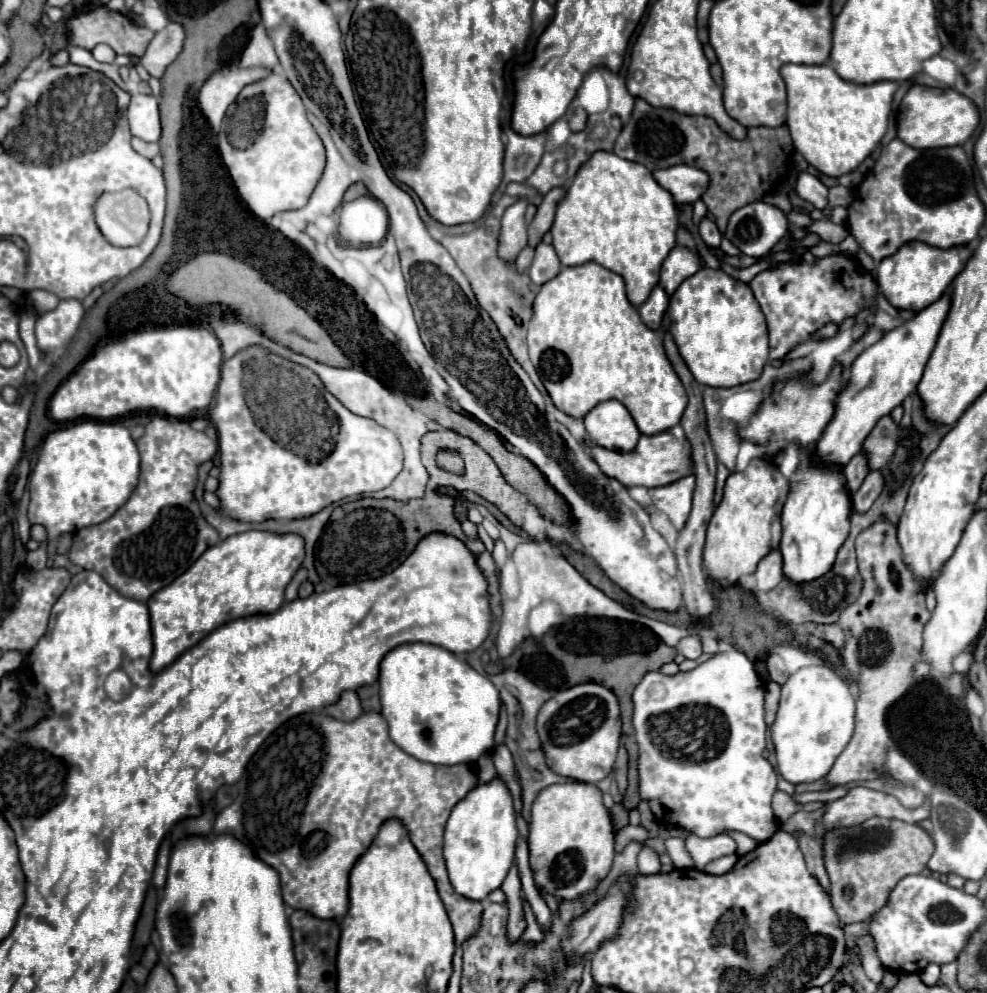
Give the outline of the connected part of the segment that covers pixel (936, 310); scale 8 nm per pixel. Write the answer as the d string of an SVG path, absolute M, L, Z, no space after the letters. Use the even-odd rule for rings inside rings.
M944 292L940 300L932 302L924 310L916 312L914 318L886 332L882 340L866 348L854 360L850 368L850 376L844 384L844 390L838 394L836 412L830 424L826 426L822 438L816 444L816 454L820 456L822 462L828 462L828 464L850 462L850 458L862 450L862 442L872 432L876 422L882 416L888 416L896 406L902 404L902 400L908 394L916 390L948 310L950 310L950 292Z

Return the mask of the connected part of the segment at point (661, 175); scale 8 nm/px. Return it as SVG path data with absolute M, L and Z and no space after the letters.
M670 166L664 170L654 170L652 176L672 194L678 212L682 206L694 204L706 192L710 180L706 172L692 166Z

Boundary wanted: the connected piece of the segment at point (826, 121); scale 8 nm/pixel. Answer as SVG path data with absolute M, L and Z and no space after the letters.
M786 64L780 70L788 92L788 120L794 148L820 174L838 178L854 172L886 134L892 96L898 82L876 82L858 86L842 80L830 66Z

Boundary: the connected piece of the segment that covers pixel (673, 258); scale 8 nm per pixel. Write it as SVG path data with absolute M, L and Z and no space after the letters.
M674 246L662 264L660 286L666 290L666 294L674 294L674 290L698 270L700 270L700 256L684 246Z

